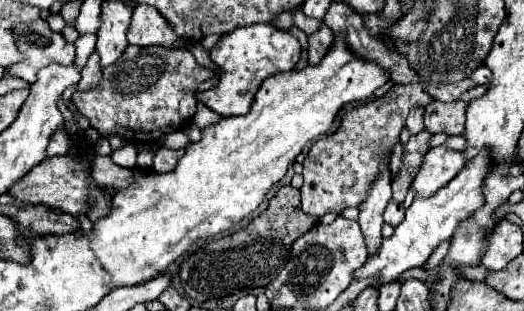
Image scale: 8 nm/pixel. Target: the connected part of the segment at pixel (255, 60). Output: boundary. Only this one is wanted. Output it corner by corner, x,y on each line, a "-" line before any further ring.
269,24
237,28
229,34
223,34
221,40
209,50
209,58
221,70
221,80
215,88
211,88
211,98
203,100
203,104
219,116
247,114
261,82
273,74
293,70
299,60
299,52
301,46
297,38
293,38
287,30
279,30

